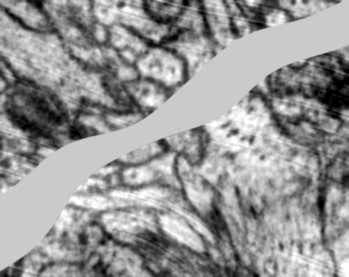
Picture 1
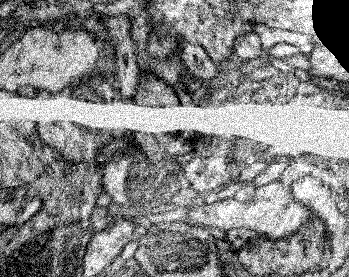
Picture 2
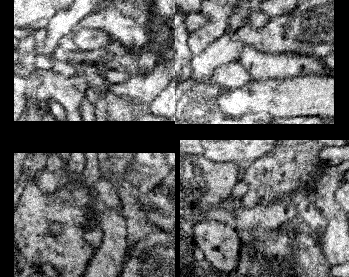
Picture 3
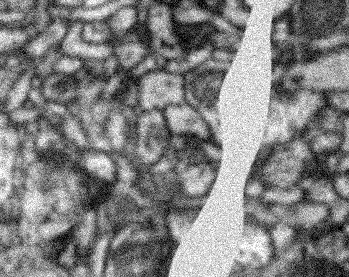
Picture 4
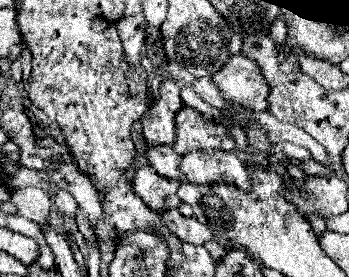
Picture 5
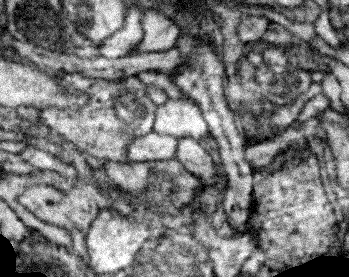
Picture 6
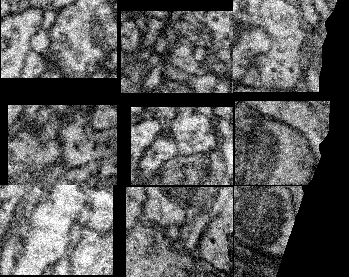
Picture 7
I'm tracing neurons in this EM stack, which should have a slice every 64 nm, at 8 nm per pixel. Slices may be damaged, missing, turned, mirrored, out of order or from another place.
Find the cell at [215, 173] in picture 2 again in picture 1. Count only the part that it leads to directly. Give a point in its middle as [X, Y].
[149, 97]

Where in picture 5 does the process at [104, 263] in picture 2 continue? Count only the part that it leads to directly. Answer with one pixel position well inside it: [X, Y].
[240, 81]

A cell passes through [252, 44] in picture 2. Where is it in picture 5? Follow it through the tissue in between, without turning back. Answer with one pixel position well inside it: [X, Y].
[66, 203]

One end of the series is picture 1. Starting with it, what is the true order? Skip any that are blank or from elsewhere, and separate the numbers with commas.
1, 5, 6, 4, 3, 7, 2

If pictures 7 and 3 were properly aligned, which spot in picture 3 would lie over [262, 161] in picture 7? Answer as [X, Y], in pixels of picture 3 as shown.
[160, 274]

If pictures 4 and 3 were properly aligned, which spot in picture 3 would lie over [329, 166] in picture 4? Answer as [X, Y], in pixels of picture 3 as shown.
[321, 176]

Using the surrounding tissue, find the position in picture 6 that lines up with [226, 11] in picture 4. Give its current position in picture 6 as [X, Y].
[131, 40]

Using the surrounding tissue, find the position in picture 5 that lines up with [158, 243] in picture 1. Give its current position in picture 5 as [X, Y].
[224, 71]

